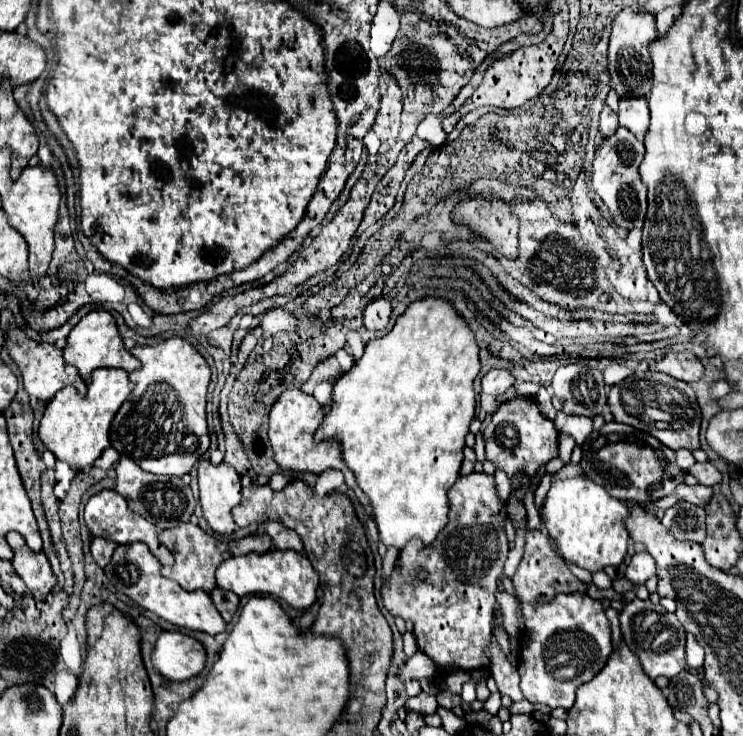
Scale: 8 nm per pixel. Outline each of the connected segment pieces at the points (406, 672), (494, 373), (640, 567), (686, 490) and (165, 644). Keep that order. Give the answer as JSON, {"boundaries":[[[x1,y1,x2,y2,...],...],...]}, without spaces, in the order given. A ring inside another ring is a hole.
{"boundaries":[[[416,652,414,656,410,656,402,670,400,670,400,680,408,682,408,680,424,680,424,678,434,678,434,662,430,658,426,658,426,654]],[[490,370,482,378,482,392,490,396,504,394,514,384,514,376,508,370]],[[638,552,632,556,628,568,626,568,626,578,634,584,644,584,648,578,656,576,656,562,648,552]],[[682,484,682,486,678,486,678,490,674,490,674,494,676,494,680,500,692,502,692,504,696,504,696,506,704,506,704,504,712,498,714,490,712,490,712,488,706,488,706,486,700,486,700,484,696,484,696,486,686,486,686,484]],[[162,632,152,648,152,664,164,678,188,680,204,668,206,650,182,632]]]}

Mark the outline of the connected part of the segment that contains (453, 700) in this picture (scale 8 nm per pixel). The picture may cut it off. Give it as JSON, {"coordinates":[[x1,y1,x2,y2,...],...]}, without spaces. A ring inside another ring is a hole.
{"coordinates":[[438,694,438,704,444,706,444,708,456,708,456,706,462,706,462,698,458,694]]}

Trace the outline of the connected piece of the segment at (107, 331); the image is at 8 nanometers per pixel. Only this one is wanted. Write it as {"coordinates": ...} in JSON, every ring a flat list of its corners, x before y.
{"coordinates":[[92,310,74,326,74,330,68,334,68,344,64,348,64,360,66,364,74,366,80,372,86,384,90,384,90,374,96,368,122,368,126,372,134,372,140,366,140,362,124,348,116,322,106,310]]}

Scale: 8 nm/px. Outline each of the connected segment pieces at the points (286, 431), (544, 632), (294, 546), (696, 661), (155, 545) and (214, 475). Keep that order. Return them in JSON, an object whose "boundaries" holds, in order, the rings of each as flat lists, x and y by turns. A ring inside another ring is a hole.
{"boundaries":[[[288,388,278,402,272,406,270,410,270,426,268,426,268,438,270,444,274,448,274,460,280,468,284,470,294,470,294,472,312,472,312,474,320,474,324,470,336,468,341,470,344,474,344,481,346,485,355,492,358,500,366,506,368,514,372,516,370,504,368,504,368,497,364,496,360,490,353,472,342,462,340,456,340,444,338,442,314,442,314,432,320,426,324,418,322,406,314,400,314,396,304,394,302,390,296,388]],[[558,594,554,602,540,606,524,606,526,628,520,636,520,656,518,672,522,678,522,692,530,704,544,704,548,708,566,708,570,710,576,702,578,686,590,682,606,664,612,654,612,632,610,622,604,614,600,600,590,598,588,594]],[[268,522,268,524,262,524,258,528,256,534,268,534,274,542,274,548,278,550,294,550,294,552,302,552,302,542,298,538,298,534,294,530,288,530,286,526,282,526,280,522]],[[688,634,686,636,686,664,690,668,702,668,702,662,704,662,704,650,698,644,698,640,692,634]],[[102,490,102,492,94,494,94,496,88,500,88,504,86,504,84,520,86,520,88,532,90,532,92,538,98,538,98,536,100,536,100,538,112,540,112,542,116,542,116,544,144,542,144,544,148,544,148,548,160,558,162,566,172,566,172,564,174,564,172,554,170,554,164,546,160,546,158,536,156,536,156,534,158,534,156,528,154,528,146,518,142,518,140,514,130,512,128,506,126,506,126,500,124,500,118,492,114,492,114,490]],[[202,460,198,466,200,504,206,522,218,534,232,534,236,524,232,520,232,508,240,502,240,476,228,464,212,466]]]}

